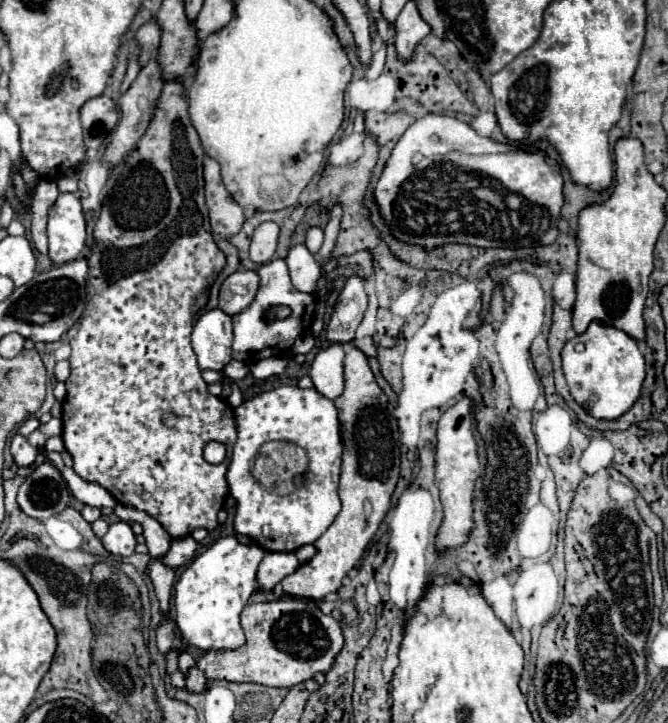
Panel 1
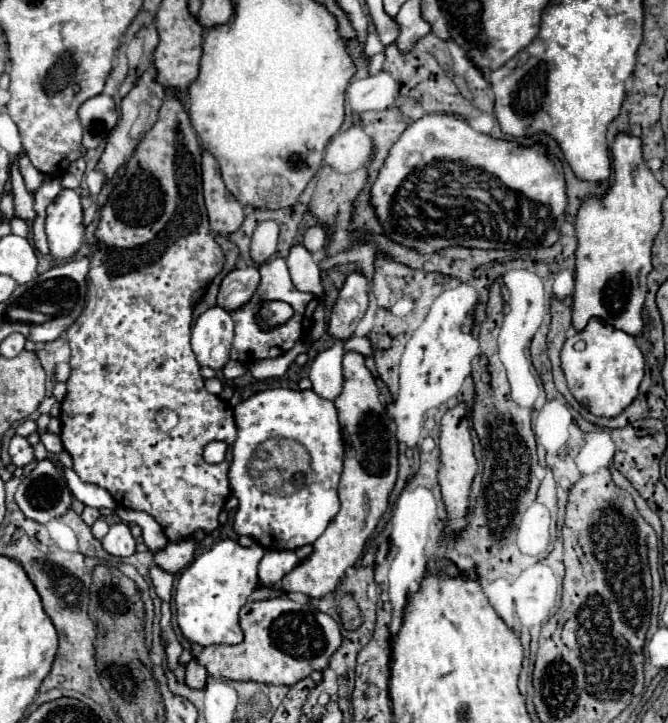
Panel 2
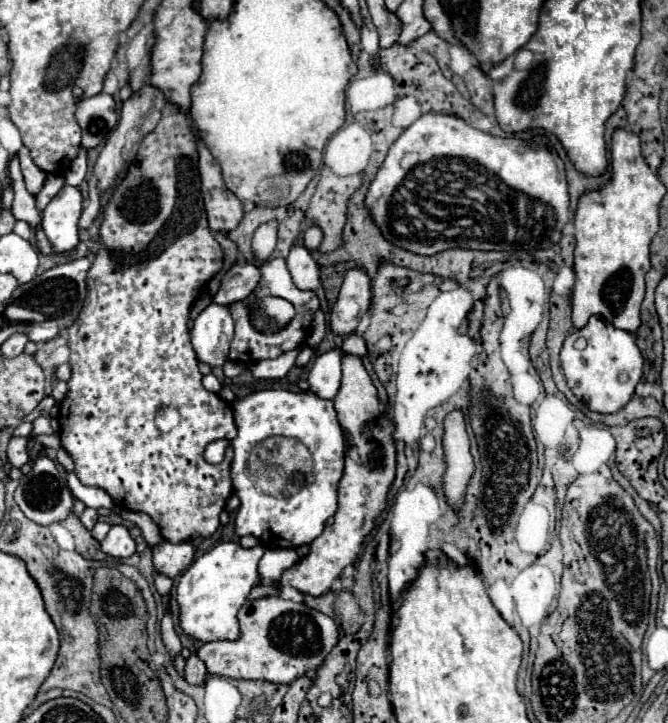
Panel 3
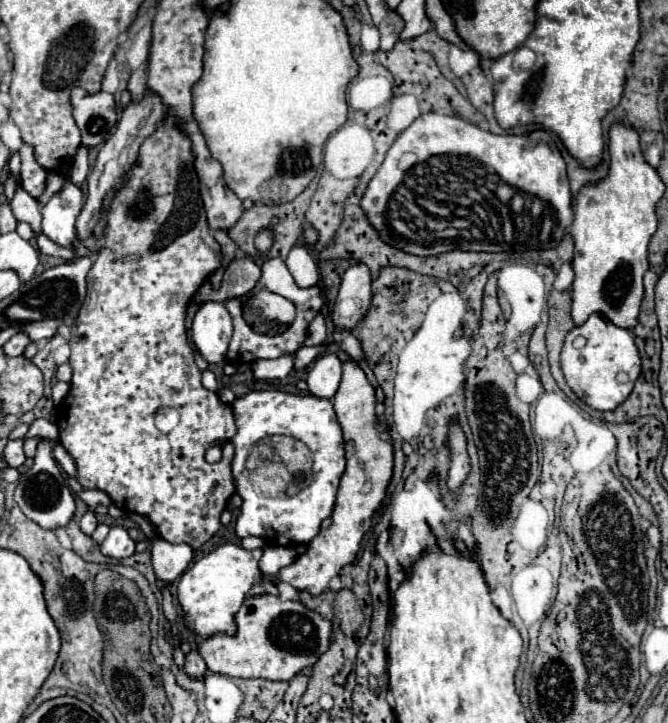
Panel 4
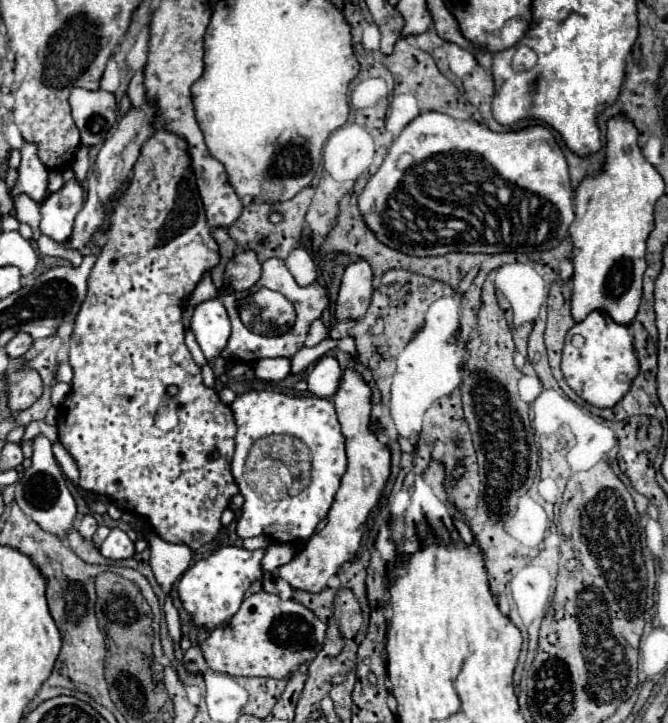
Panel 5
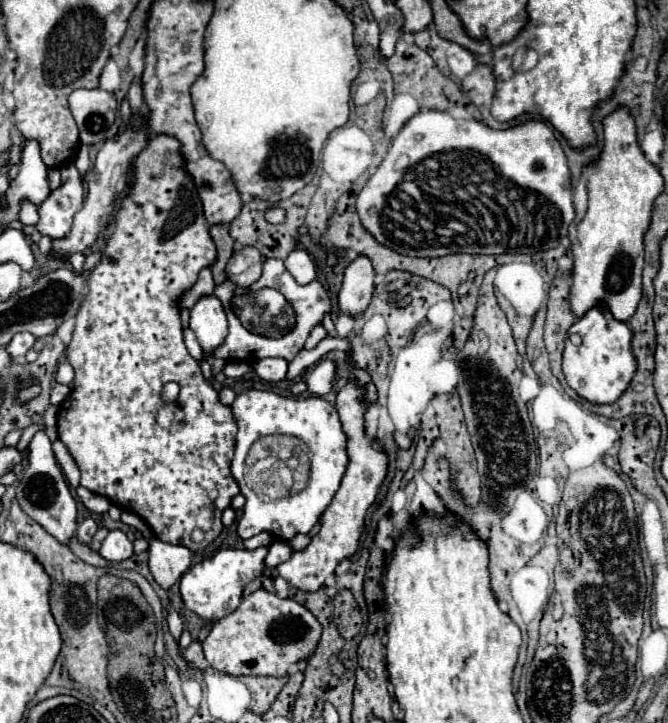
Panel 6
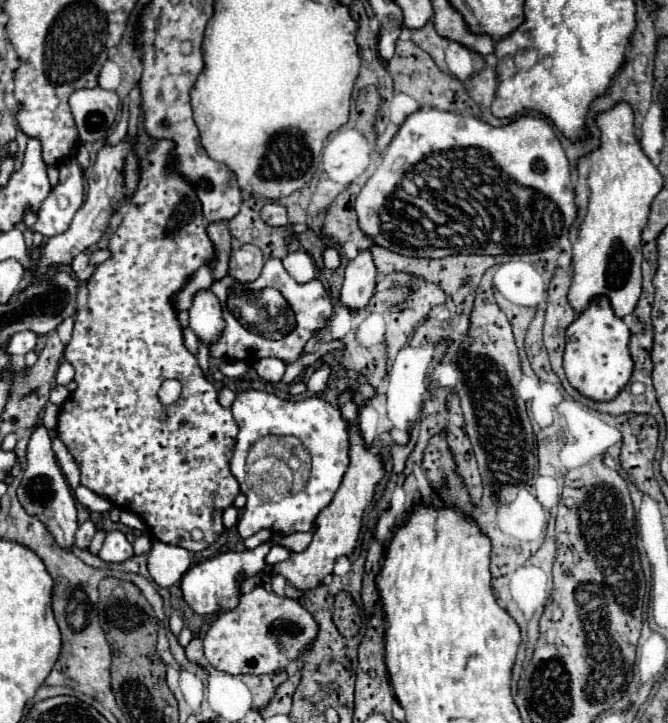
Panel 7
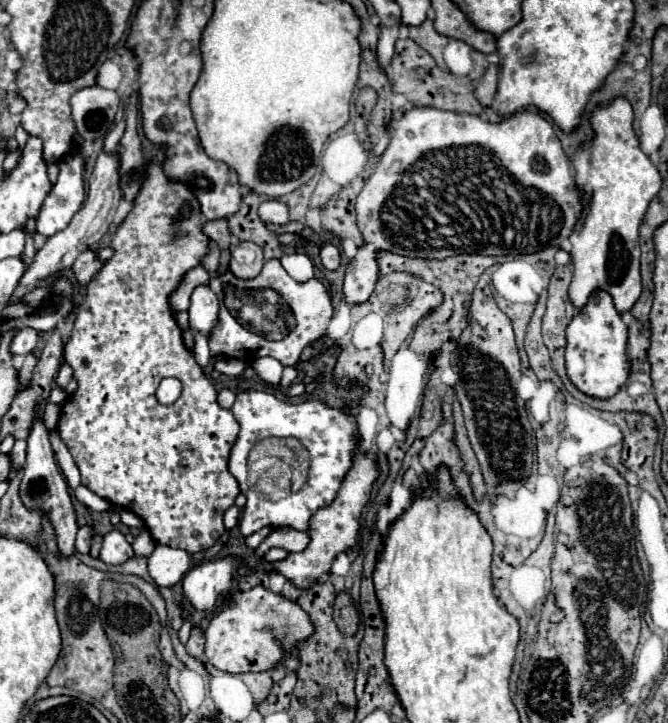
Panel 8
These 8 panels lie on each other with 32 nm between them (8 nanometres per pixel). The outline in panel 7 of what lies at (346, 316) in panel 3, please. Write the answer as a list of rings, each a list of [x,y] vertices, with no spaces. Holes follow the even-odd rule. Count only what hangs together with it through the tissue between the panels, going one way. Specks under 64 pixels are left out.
[[[370,250],[358,252],[358,256],[346,266],[346,278],[344,278],[340,302],[346,304],[348,308],[366,306],[374,294],[376,274],[378,270],[372,264]]]

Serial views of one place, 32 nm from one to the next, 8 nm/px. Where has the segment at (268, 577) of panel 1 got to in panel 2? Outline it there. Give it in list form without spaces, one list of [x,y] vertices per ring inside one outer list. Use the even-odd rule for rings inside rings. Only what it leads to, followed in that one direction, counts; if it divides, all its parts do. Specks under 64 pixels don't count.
[[[266,550],[264,558],[258,566],[258,578],[264,586],[274,586],[280,578],[290,572],[298,564],[298,556],[294,550]]]

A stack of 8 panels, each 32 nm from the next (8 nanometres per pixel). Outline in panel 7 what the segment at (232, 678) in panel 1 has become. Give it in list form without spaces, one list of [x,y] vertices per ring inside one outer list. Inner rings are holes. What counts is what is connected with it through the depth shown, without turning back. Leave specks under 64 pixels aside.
[[[258,586],[250,594],[240,594],[238,606],[234,610],[216,616],[216,620],[210,624],[204,636],[204,654],[216,670],[228,674],[268,674],[284,670],[290,660],[300,658],[308,644],[312,644],[312,640],[316,638],[316,632],[318,624],[314,622],[310,612],[306,612],[296,600],[276,596],[274,592],[268,592],[262,586]]]

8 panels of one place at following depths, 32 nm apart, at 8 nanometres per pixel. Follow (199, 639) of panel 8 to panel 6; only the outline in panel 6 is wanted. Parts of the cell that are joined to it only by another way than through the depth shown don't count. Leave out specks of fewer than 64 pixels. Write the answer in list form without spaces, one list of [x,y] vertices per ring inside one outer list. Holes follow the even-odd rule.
[[[194,640],[186,650],[184,650],[184,658],[188,660],[190,666],[196,666],[196,668],[206,668],[206,658],[204,658],[204,652],[202,652],[202,644],[198,640]]]

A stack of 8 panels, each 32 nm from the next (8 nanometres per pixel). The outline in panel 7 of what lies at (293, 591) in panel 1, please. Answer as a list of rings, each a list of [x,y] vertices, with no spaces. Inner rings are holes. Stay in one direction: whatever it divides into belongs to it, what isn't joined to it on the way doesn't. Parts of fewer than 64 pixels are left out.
[[[348,394],[340,396],[340,412],[350,422],[350,468],[344,474],[340,490],[336,492],[336,496],[330,502],[330,506],[326,506],[316,516],[316,520],[314,520],[314,534],[312,534],[310,546],[302,554],[290,554],[288,560],[284,560],[282,564],[274,566],[274,572],[284,576],[298,590],[312,590],[312,588],[316,588],[324,580],[324,576],[332,574],[332,566],[334,566],[336,558],[340,558],[344,554],[350,554],[354,550],[354,546],[358,542],[360,528],[362,528],[364,508],[372,502],[374,486],[380,482],[380,478],[384,474],[382,458],[378,454],[374,454],[372,450],[364,448],[364,440],[362,440],[360,430],[358,430],[358,412],[356,412],[356,406],[352,404]]]

